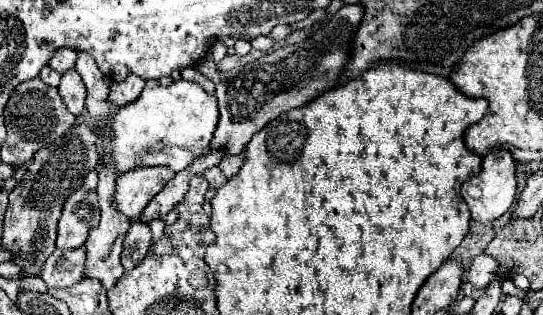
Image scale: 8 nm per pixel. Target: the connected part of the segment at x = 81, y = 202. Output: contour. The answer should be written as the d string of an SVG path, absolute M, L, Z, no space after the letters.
M77 189L65 203L59 219L59 235L55 245L59 249L77 249L87 241L91 227L99 223L99 201L95 191Z

